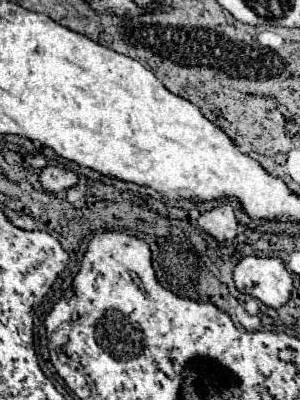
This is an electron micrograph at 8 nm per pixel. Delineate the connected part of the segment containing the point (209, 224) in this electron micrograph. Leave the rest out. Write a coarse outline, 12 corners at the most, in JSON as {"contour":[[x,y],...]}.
{"contour":[[230,202],[204,212],[200,228],[218,242],[236,238],[238,220]]}

